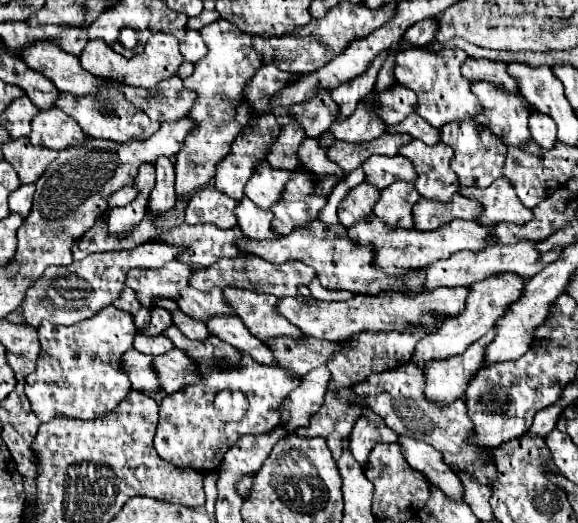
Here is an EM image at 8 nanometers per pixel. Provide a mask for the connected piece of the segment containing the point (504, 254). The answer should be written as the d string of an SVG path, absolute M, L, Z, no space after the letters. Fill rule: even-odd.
M520 242L520 244L512 244L512 246L484 246L480 252L456 252L450 258L436 260L424 268L424 272L426 272L424 290L434 290L440 286L470 288L472 284L476 284L488 276L496 276L496 274L504 274L504 272L516 272L522 278L532 278L544 266L552 264L560 256L560 252L562 252L562 248L556 248L556 252L536 252L536 244L528 244L528 242Z

